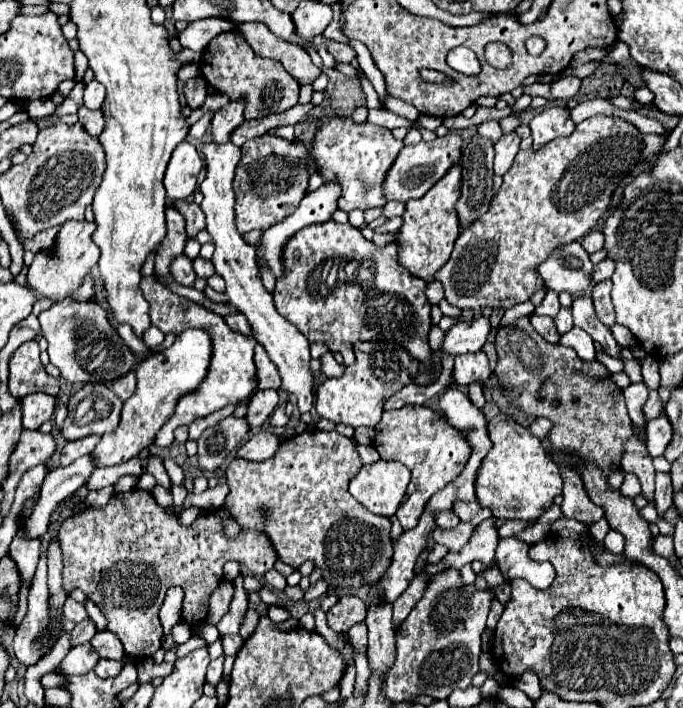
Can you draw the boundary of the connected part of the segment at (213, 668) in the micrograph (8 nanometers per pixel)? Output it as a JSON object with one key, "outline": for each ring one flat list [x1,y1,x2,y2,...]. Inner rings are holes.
{"outline":[[224,656,210,662,210,666,208,666,208,676,206,676,208,684,216,686,216,684,222,680,222,662,224,662]]}

